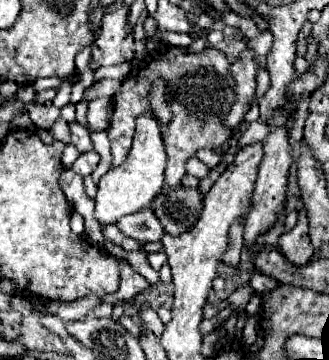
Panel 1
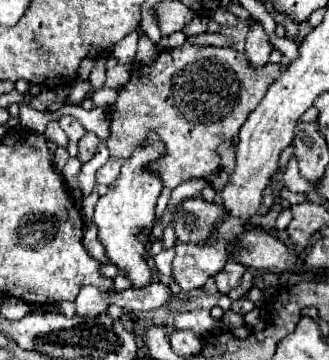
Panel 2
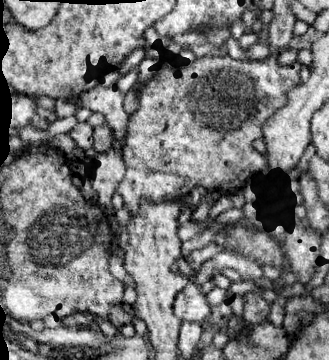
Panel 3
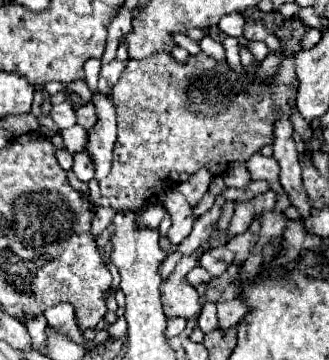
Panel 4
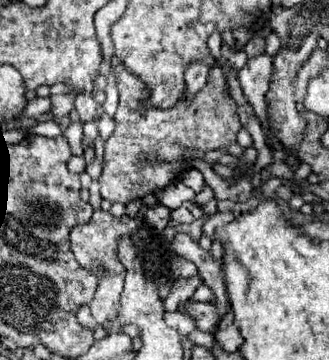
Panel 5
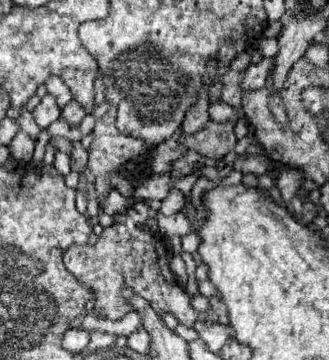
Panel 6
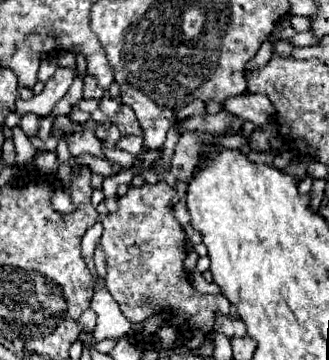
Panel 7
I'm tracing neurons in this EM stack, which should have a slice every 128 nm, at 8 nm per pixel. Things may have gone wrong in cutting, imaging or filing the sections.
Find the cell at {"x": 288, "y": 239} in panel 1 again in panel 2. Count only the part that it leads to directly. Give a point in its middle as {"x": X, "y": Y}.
{"x": 308, "y": 218}

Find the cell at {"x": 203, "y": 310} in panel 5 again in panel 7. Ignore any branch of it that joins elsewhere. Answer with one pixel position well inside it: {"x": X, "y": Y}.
{"x": 231, "y": 327}

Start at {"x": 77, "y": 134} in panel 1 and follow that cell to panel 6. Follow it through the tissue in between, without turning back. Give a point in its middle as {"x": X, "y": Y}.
{"x": 49, "y": 111}

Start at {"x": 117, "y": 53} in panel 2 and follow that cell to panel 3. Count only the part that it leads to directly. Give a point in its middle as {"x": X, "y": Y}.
{"x": 126, "y": 83}

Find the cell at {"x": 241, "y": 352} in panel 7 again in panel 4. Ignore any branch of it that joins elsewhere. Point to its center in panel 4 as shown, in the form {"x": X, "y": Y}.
{"x": 229, "y": 313}

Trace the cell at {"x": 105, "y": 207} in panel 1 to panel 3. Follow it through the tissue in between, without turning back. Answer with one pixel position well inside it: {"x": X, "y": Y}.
{"x": 153, "y": 251}

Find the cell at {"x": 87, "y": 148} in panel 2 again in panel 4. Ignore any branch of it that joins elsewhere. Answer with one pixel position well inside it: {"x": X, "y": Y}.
{"x": 86, "y": 114}

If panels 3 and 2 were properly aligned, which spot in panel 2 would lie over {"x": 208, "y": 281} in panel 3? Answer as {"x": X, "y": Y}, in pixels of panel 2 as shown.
{"x": 187, "y": 272}

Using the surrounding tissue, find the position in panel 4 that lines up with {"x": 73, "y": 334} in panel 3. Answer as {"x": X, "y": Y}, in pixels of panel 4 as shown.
{"x": 50, "y": 321}

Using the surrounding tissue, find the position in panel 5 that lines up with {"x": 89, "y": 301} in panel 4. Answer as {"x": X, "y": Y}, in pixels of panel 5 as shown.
{"x": 90, "y": 302}

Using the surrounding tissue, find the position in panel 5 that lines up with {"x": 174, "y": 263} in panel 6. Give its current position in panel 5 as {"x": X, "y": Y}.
{"x": 181, "y": 248}

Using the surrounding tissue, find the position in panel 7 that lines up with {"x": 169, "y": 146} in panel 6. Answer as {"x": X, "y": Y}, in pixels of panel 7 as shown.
{"x": 177, "y": 128}

